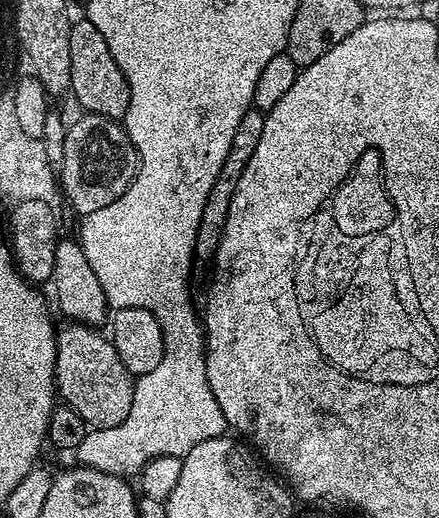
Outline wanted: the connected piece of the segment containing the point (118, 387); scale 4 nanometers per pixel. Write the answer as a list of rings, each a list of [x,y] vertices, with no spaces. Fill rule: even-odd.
[[[65,324],[57,330],[57,394],[64,405],[79,412],[86,427],[94,430],[115,428],[115,424],[127,420],[135,381],[134,375],[123,368],[123,360],[119,360],[112,341],[101,332],[80,324]]]

